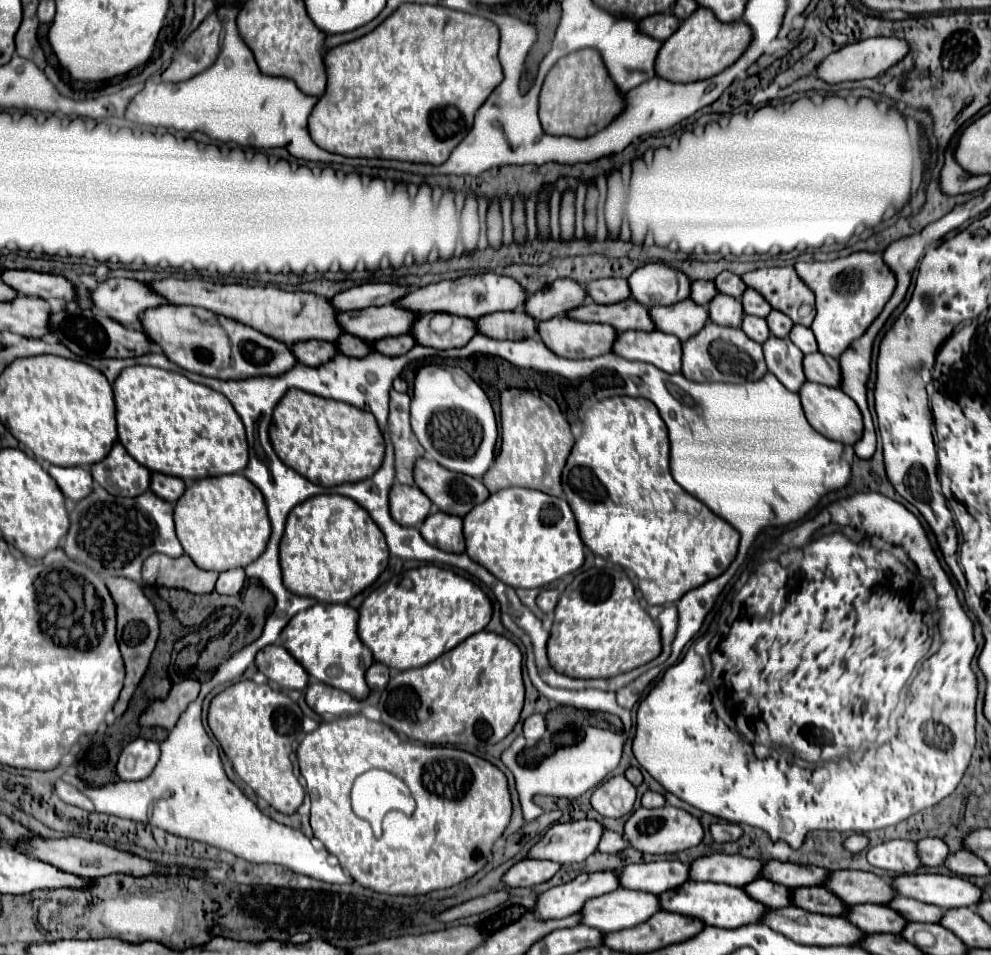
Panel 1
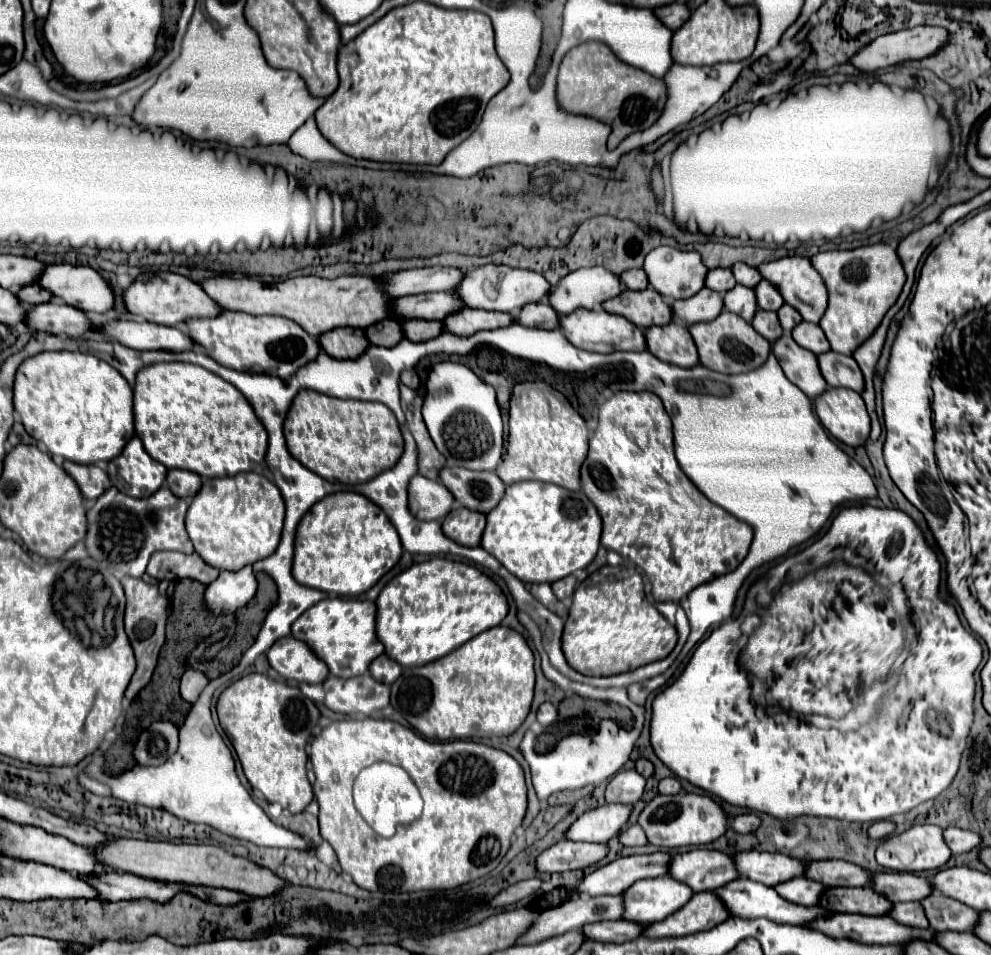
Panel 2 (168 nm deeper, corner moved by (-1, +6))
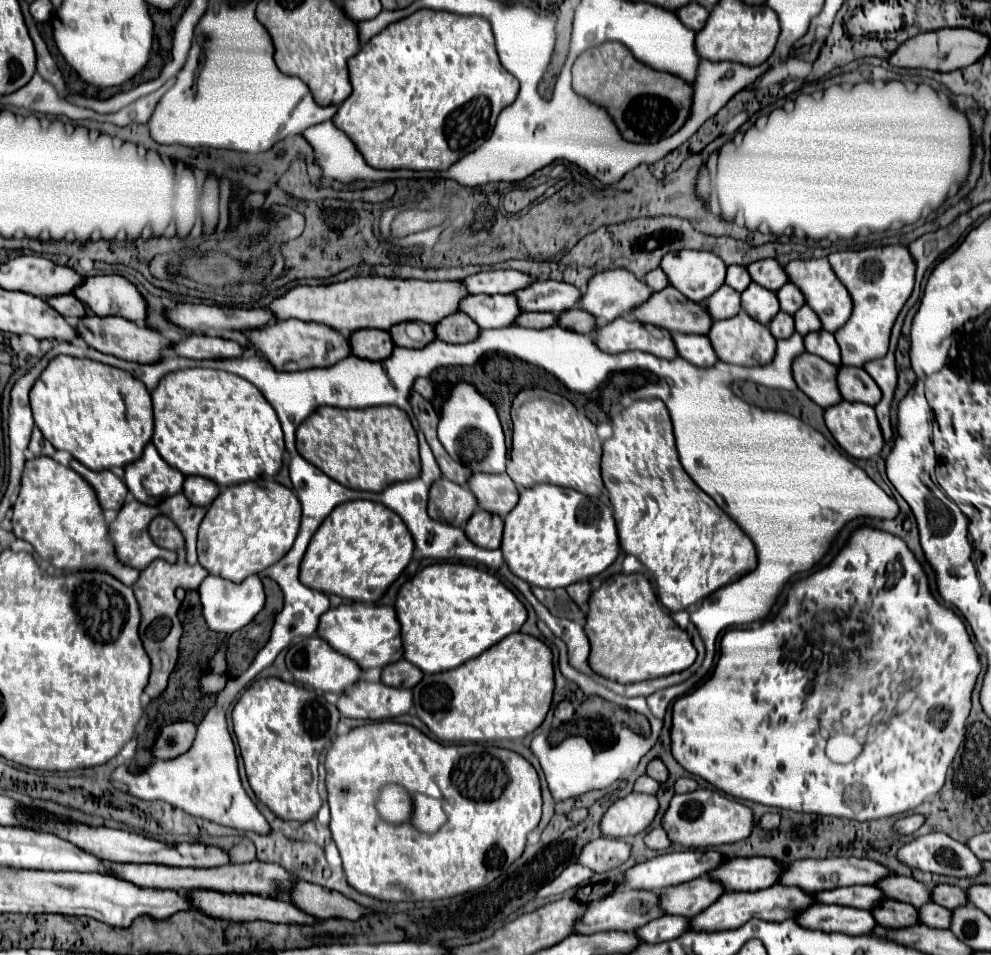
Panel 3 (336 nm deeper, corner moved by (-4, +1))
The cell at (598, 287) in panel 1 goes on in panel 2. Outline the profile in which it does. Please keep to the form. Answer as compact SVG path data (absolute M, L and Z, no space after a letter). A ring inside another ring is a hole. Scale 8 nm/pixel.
M644 269L624 271L624 275L620 275L620 279L624 279L624 285L628 289L646 289L648 287L648 277L646 277Z

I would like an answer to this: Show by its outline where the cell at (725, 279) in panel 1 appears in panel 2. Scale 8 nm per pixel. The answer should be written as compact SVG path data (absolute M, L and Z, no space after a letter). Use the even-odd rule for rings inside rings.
M736 263L736 265L732 267L732 271L734 271L734 277L736 277L736 281L738 281L740 285L746 285L746 287L752 287L752 289L754 289L754 287L762 281L760 271L758 271L756 267L752 267L752 265Z

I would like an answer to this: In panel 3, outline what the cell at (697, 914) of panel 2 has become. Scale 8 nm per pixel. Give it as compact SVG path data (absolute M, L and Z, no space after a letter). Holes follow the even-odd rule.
M771 886L757 892L723 892L715 904L711 904L707 910L699 912L689 920L689 930L693 932L717 932L717 930L733 930L743 926L751 918L771 920L771 922L783 922L787 918L793 918L797 912L805 910L809 904L813 904L811 896L799 888L785 888L785 886Z

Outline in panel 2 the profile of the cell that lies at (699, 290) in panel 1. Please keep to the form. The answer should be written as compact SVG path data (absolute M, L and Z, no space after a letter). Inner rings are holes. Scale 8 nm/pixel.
M712 269L708 271L708 277L706 277L706 287L710 287L712 291L718 291L720 295L724 295L726 291L730 291L732 287L736 285L736 279L732 275L730 269Z

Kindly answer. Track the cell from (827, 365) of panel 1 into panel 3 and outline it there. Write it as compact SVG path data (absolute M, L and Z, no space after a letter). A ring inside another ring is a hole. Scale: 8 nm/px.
M847 364L837 366L837 388L843 396L843 400L851 402L863 402L869 406L875 406L881 398L879 386L867 376L863 368L851 368Z

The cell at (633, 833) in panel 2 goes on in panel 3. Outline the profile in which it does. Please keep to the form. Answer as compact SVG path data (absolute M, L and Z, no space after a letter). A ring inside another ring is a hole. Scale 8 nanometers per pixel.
M655 828L645 836L645 846L651 850L665 850L671 846L671 842L667 840L667 834L663 828Z

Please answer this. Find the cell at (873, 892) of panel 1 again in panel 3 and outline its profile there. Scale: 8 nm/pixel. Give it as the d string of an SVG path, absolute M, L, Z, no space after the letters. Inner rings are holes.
M939 884L937 888L931 888L931 900L943 908L957 908L961 904L967 904L967 896L965 890L955 888L955 886L947 886L947 884Z

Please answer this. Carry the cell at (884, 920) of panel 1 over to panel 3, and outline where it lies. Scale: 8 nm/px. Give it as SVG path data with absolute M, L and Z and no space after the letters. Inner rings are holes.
M927 902L923 904L923 908L919 908L919 922L931 928L949 928L949 920L951 920L951 912L939 904Z

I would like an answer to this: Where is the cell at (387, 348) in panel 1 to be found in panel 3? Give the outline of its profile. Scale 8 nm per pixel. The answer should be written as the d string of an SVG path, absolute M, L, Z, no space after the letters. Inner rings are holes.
M451 314L435 324L435 338L449 344L463 344L475 340L479 328L467 314Z

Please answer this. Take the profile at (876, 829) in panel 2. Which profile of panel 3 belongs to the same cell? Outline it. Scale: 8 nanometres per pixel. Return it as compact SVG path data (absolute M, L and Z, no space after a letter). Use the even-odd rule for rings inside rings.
M914 814L897 820L893 826L893 829L900 835L909 835L920 828L924 822L924 816L920 814Z

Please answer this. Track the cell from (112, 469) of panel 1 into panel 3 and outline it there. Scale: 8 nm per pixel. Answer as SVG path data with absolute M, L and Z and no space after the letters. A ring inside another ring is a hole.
M149 442L141 458L125 466L123 480L135 500L143 504L159 504L161 500L181 492L185 476L171 468Z

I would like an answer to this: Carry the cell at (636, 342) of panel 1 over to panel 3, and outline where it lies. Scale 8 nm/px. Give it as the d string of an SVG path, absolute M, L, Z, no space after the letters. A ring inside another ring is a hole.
M673 334L675 350L677 354L691 362L693 366L713 366L717 362L717 356L709 344L707 336L697 334Z

